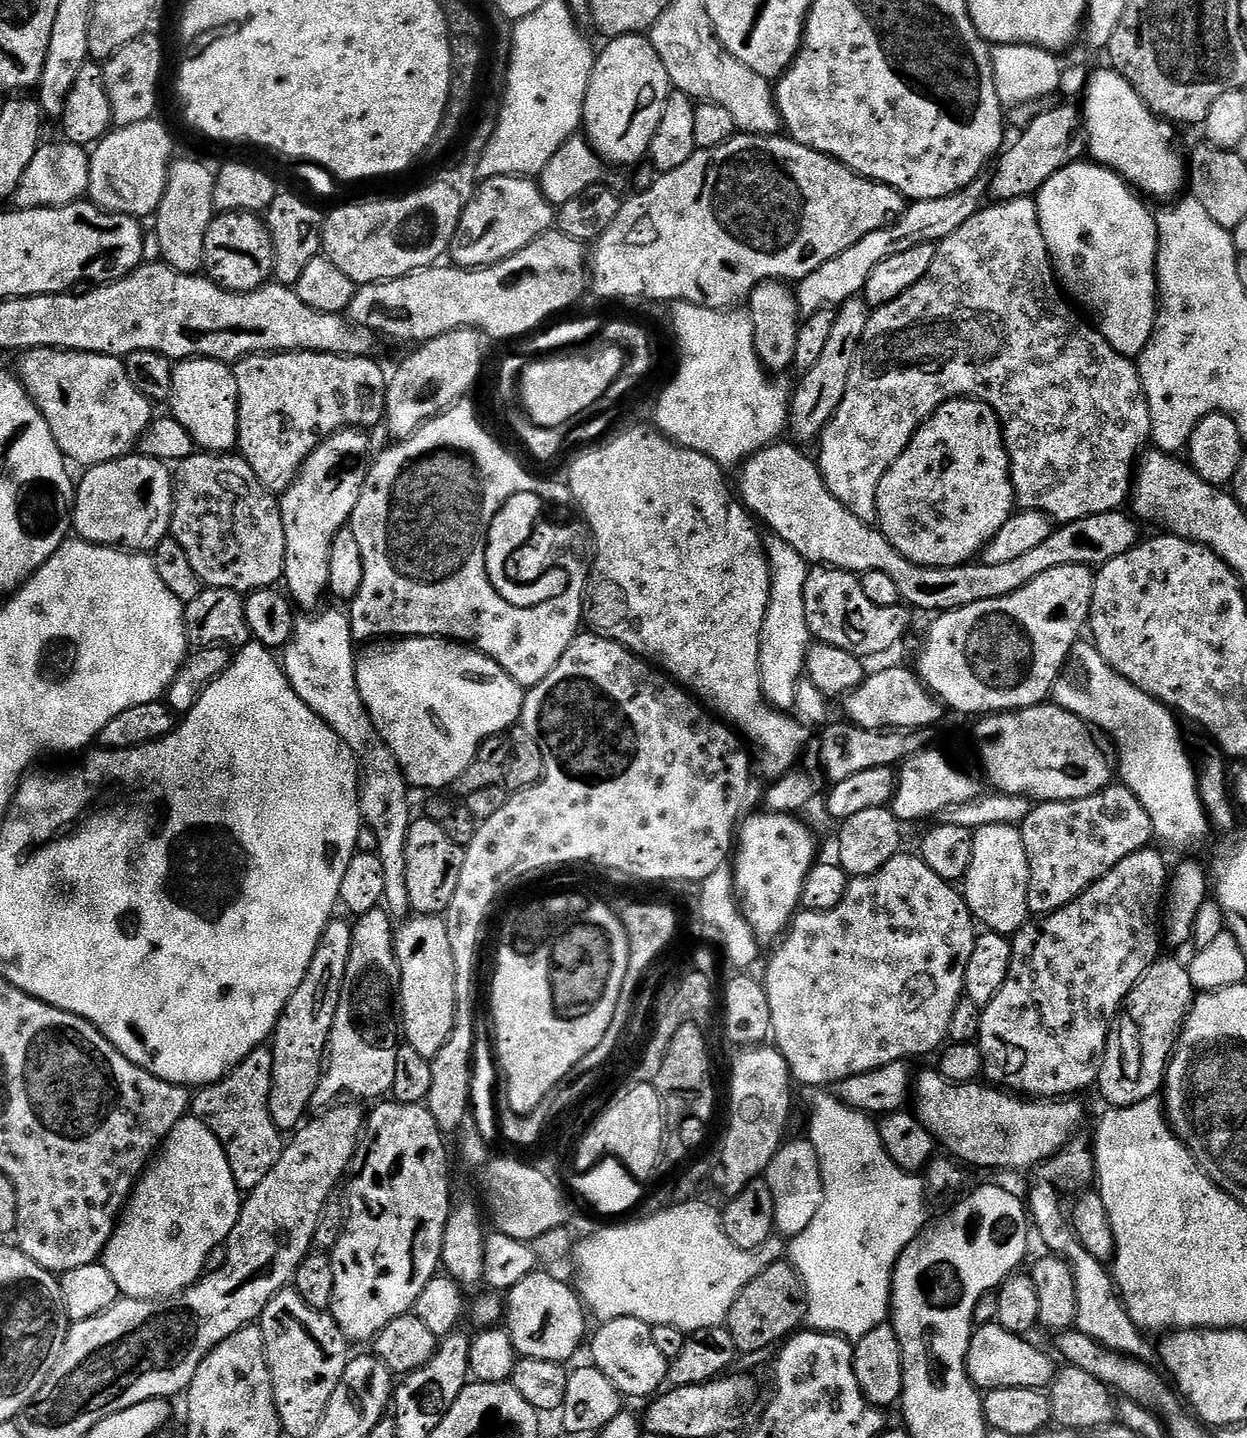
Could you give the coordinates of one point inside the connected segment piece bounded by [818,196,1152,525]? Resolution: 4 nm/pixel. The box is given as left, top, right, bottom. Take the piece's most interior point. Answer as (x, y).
(988, 321)

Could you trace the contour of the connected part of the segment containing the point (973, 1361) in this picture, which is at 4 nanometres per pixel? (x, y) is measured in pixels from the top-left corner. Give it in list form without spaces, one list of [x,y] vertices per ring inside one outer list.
[[[998,1323],[981,1324],[973,1331],[968,1347],[968,1357],[964,1363],[968,1369],[968,1379],[977,1389],[984,1392],[994,1390],[1041,1390],[1047,1389],[1056,1377],[1058,1364],[1046,1353],[1032,1344],[1027,1344],[1024,1336],[1015,1336]]]

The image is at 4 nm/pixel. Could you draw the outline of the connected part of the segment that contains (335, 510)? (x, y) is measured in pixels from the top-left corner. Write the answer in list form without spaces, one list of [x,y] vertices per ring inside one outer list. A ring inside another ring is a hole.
[[[344,428],[335,432],[313,450],[310,458],[306,458],[292,485],[279,493],[282,530],[286,530],[282,584],[293,605],[305,613],[315,613],[323,605],[320,603],[324,596],[329,595],[328,583],[332,573],[330,550],[334,546],[334,538],[338,538],[343,528],[349,527],[354,506],[358,506],[358,497],[368,477],[370,457],[373,455],[368,436],[367,431],[359,428]]]

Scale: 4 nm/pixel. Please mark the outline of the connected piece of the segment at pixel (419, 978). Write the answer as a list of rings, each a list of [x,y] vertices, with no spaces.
[[[413,915],[395,929],[396,961],[400,971],[402,1036],[422,1058],[432,1060],[450,1038],[456,1017],[454,950],[450,950],[448,925],[440,916]]]

